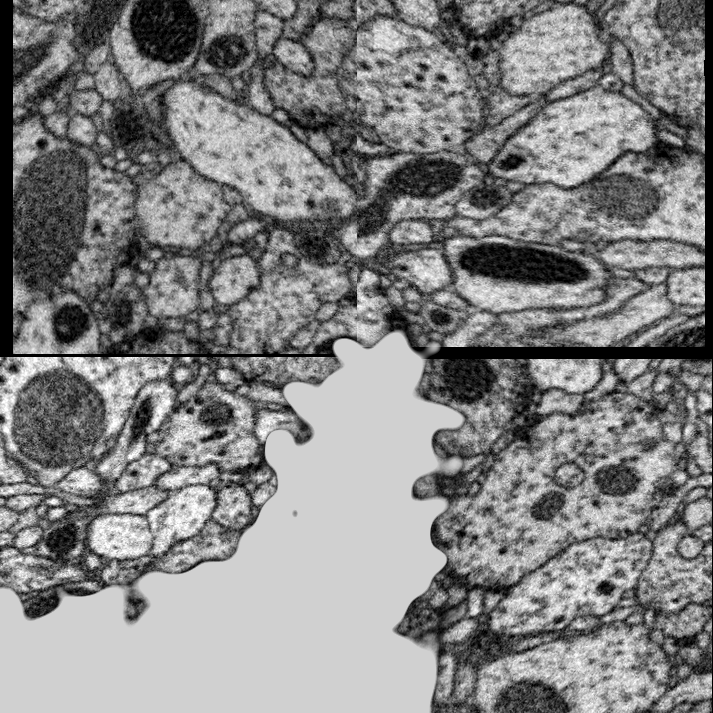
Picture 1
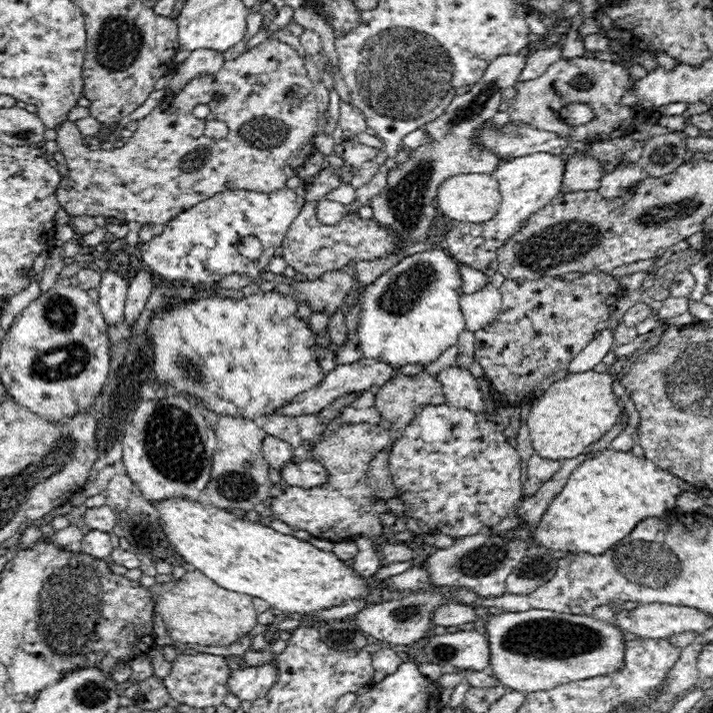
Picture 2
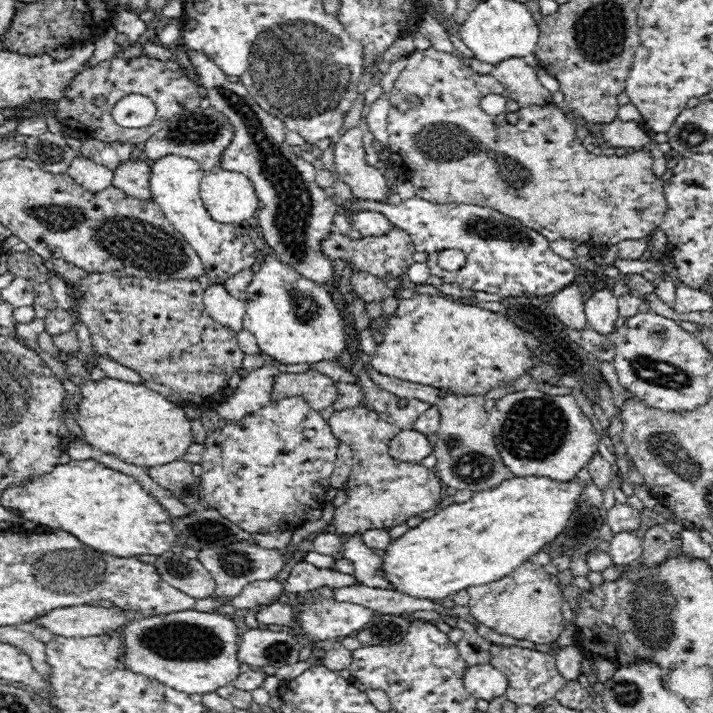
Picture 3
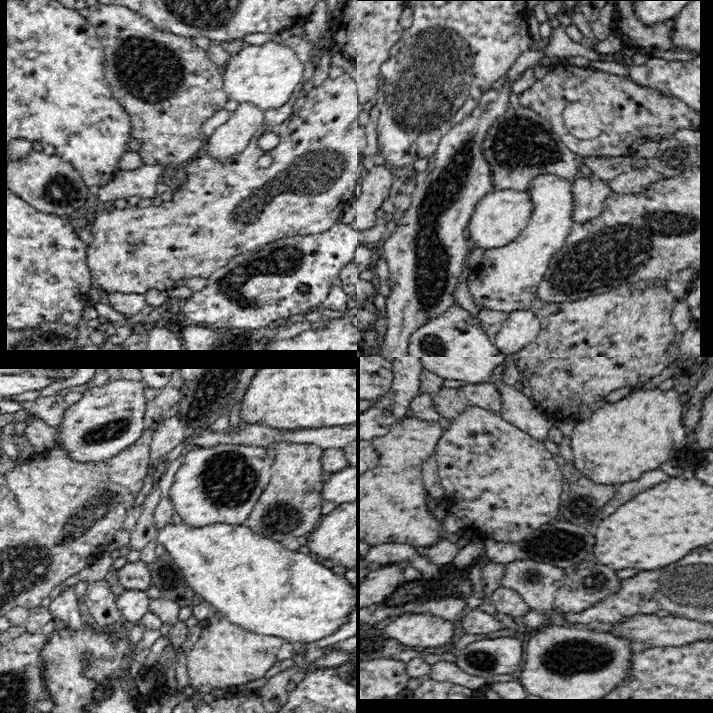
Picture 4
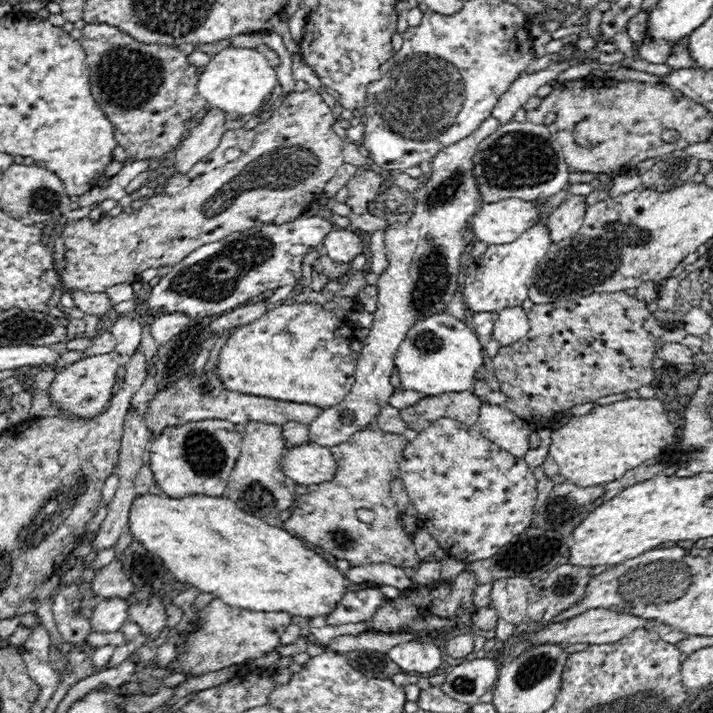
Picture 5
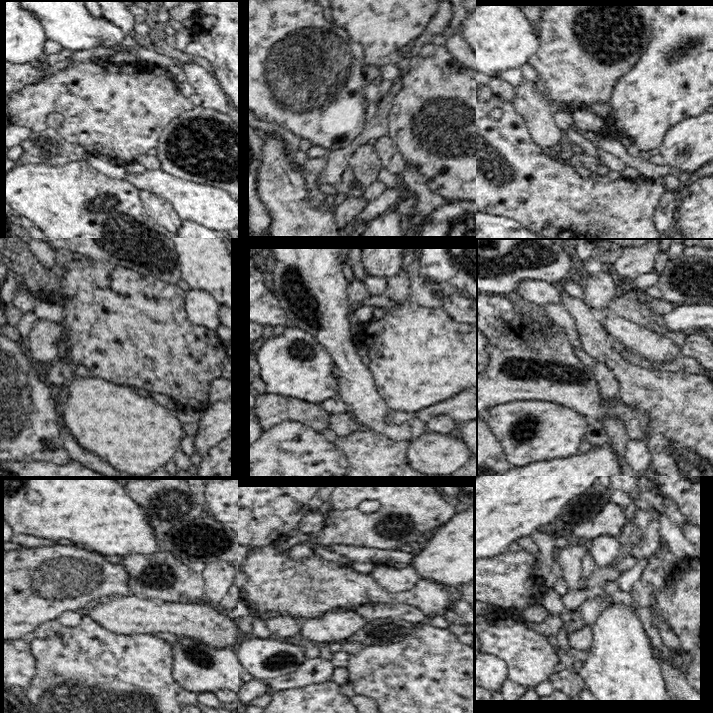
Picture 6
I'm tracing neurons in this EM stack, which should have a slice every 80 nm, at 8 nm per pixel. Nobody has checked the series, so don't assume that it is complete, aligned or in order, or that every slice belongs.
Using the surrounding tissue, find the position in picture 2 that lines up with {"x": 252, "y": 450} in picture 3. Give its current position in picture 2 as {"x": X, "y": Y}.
{"x": 475, "y": 453}

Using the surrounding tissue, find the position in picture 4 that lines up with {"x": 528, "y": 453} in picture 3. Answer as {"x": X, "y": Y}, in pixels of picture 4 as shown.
{"x": 229, "y": 504}

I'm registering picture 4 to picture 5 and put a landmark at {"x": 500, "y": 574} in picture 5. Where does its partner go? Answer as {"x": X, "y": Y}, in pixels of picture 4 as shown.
{"x": 525, "y": 559}

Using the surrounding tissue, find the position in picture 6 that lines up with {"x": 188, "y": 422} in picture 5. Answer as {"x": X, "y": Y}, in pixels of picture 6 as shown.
{"x": 542, "y": 397}

